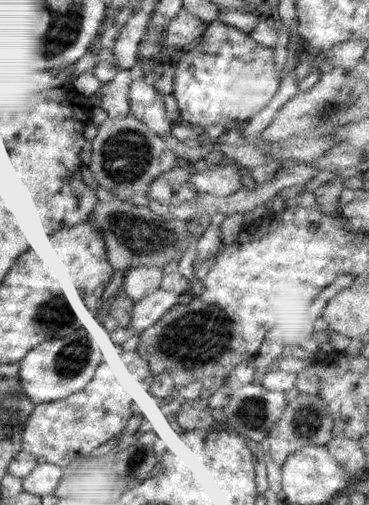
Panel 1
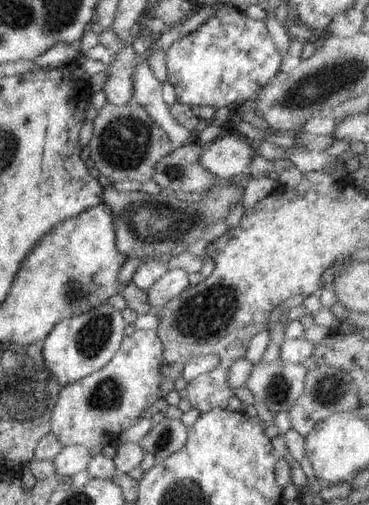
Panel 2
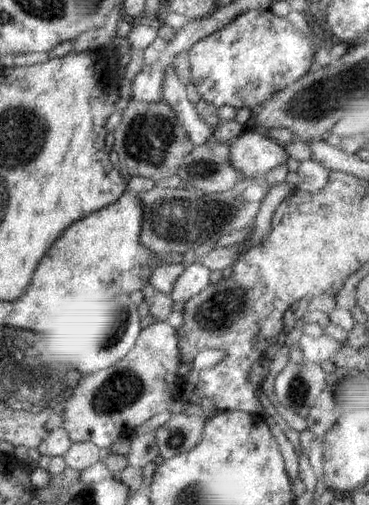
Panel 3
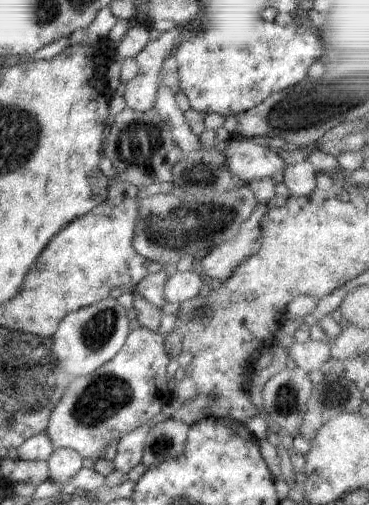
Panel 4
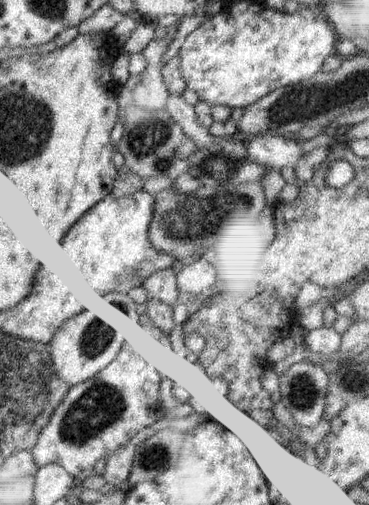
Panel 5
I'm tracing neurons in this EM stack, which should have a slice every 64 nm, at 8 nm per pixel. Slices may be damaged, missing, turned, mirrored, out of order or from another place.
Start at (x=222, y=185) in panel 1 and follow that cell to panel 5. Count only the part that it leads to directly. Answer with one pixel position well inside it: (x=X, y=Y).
(x=271, y=153)

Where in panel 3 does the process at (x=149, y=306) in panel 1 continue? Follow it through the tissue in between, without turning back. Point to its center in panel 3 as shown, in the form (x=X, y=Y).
(x=197, y=279)

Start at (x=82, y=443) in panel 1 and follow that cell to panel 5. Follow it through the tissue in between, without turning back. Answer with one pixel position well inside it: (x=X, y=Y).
(x=98, y=418)

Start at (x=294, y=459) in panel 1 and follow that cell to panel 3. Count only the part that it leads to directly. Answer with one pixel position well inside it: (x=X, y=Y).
(x=363, y=446)

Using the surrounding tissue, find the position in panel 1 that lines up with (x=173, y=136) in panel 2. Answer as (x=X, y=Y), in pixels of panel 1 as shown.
(x=175, y=155)

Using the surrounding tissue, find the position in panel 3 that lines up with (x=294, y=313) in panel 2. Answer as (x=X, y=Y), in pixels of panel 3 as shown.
(x=309, y=314)

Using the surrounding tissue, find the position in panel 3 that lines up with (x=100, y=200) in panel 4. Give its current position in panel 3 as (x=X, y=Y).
(x=113, y=196)

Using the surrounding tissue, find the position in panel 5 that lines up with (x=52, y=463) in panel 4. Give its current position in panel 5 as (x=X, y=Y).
(x=37, y=477)

